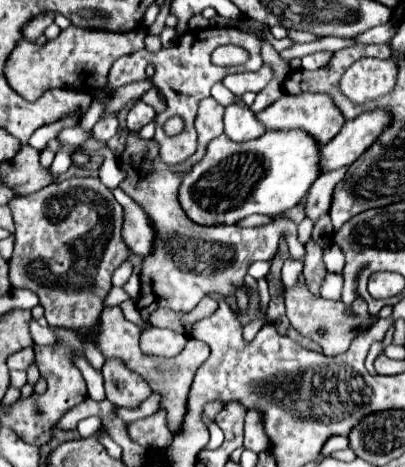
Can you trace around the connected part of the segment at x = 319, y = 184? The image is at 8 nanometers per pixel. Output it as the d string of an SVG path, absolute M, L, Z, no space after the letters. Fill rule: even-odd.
M339 168L339 170L331 170L319 176L319 180L311 186L309 194L307 194L307 216L311 220L317 220L319 216L329 212L331 206L331 196L335 192L335 184L339 184L339 180L343 180L347 168Z

